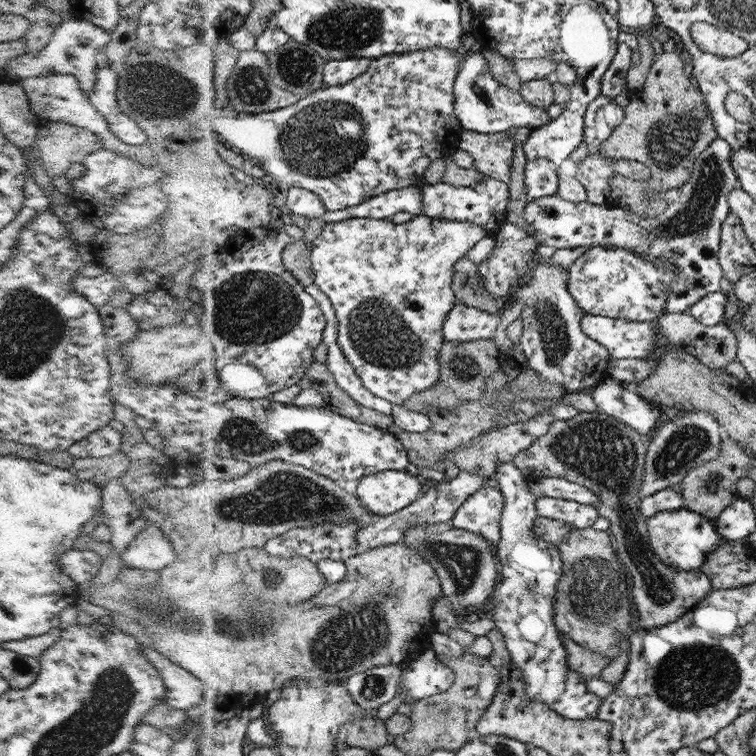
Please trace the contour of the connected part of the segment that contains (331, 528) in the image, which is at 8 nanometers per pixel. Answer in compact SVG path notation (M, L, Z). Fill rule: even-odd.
M327 522L326 524L317 524L308 528L295 528L289 530L286 534L273 538L266 546L267 552L272 555L282 556L284 559L292 558L296 554L302 554L314 563L330 558L332 560L347 561L362 553L360 543L358 542L358 531L363 529L364 525L355 522L347 522L347 524L334 524Z

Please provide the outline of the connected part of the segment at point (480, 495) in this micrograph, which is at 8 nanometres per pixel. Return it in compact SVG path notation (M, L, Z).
M487 484L467 498L455 512L451 522L454 528L469 530L483 536L489 546L496 548L495 565L500 577L501 562L498 546L502 537L502 514L506 499L497 485Z

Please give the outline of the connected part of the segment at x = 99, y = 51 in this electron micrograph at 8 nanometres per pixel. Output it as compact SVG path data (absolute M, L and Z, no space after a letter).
M72 16L62 21L55 30L50 42L43 48L37 57L29 55L16 56L9 60L8 74L14 78L25 79L32 76L48 76L49 74L73 74L78 79L80 89L89 95L96 84L97 65L104 53L105 46L110 42L111 31L101 29L93 22L77 19Z

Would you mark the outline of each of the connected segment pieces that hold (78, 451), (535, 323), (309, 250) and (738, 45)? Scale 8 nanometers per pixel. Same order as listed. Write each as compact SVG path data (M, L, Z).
M106 425L98 430L92 431L85 436L80 442L75 442L69 446L66 453L72 458L102 458L112 456L121 451L122 433L116 431L112 426Z
M537 250L532 255L532 264L534 264L534 269L532 269L531 276L527 275L527 280L522 286L513 288L515 296L512 296L514 301L522 299L527 302L520 317L523 324L523 333L518 342L520 349L528 360L527 366L538 372L544 382L561 384L568 392L589 391L598 384L606 371L610 369L610 362L612 361L610 352L603 343L593 339L583 330L582 320L587 314L578 305L574 295L568 289L567 268L560 267L560 264L551 264L548 260L541 260Z
M300 239L285 248L284 261L288 269L307 287L316 282L317 272L313 266L313 247Z
M695 22L691 34L703 51L710 54L733 57L748 48L748 43L737 34L707 22Z

